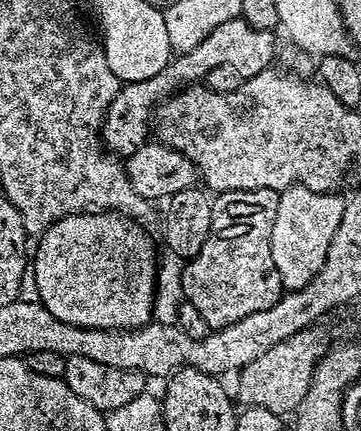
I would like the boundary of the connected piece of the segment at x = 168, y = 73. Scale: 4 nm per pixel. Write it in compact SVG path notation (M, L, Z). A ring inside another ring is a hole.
M241 17L227 20L227 24L219 24L203 44L191 48L191 52L183 52L168 59L163 68L151 80L146 82L127 82L111 100L101 122L101 140L106 151L117 156L127 156L135 152L151 138L151 119L155 107L178 90L200 83L211 72L211 68L219 68L219 64L233 66L235 72L244 80L254 78L259 72L270 69L274 65L273 57L277 54L277 42L274 31L251 28Z

